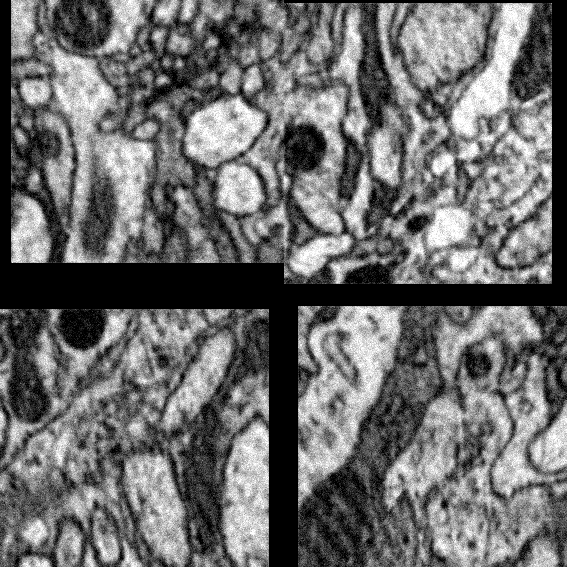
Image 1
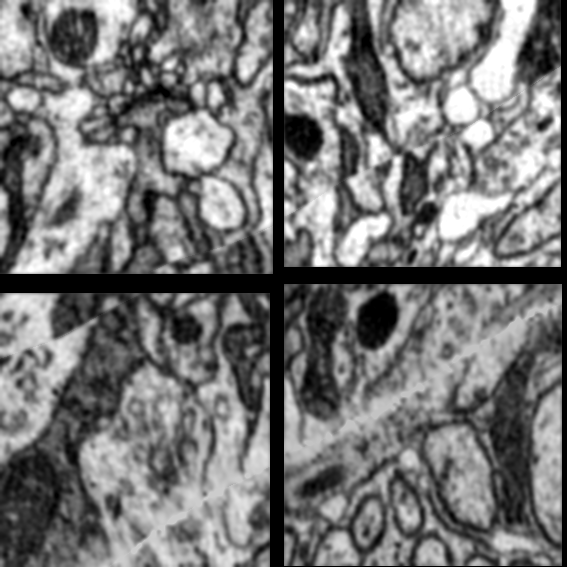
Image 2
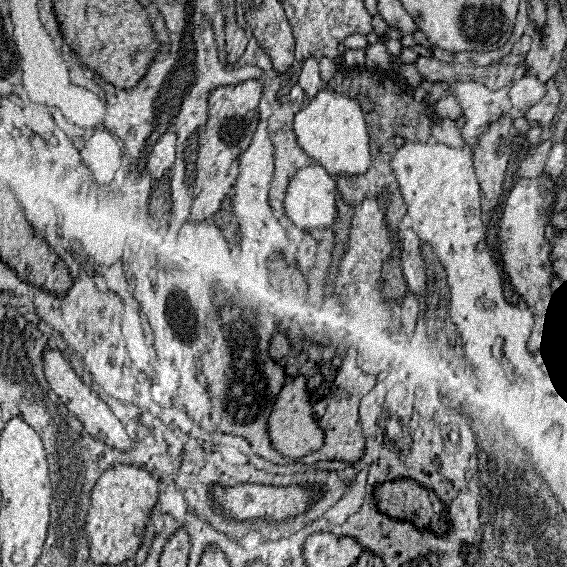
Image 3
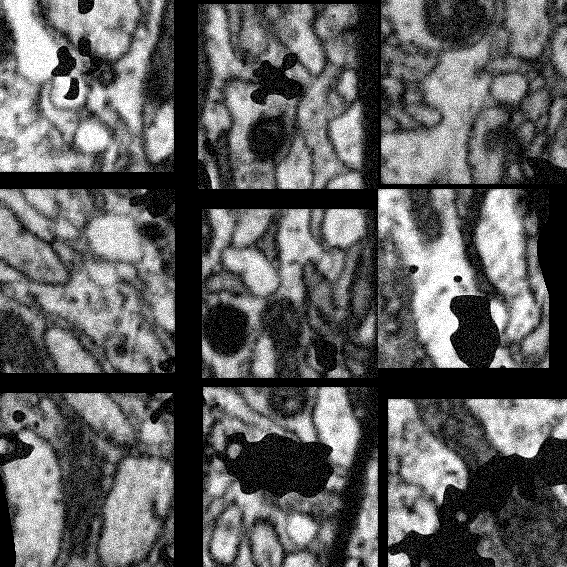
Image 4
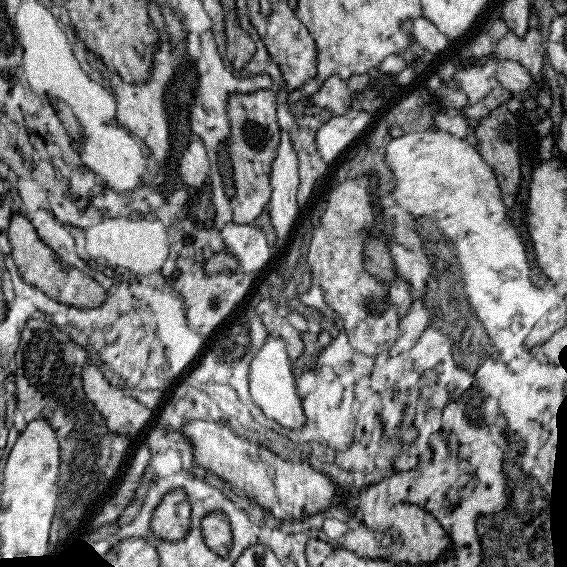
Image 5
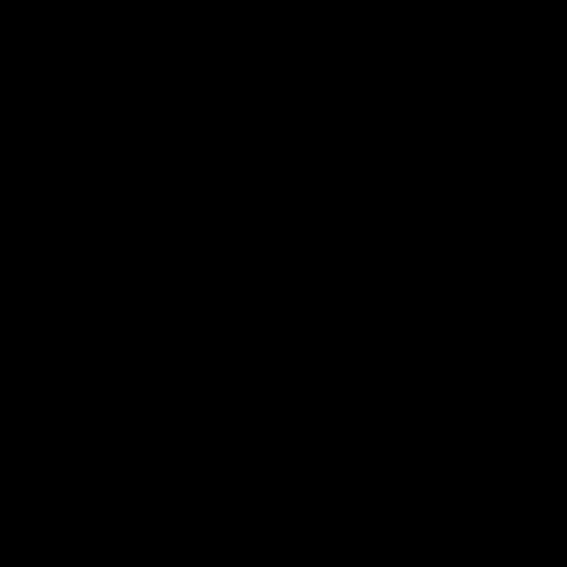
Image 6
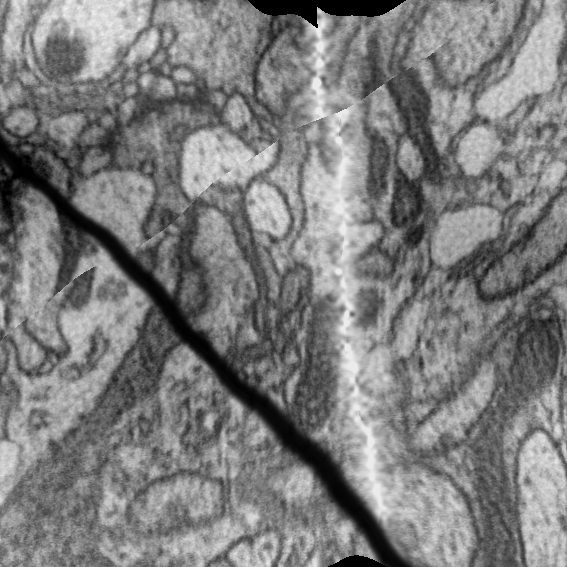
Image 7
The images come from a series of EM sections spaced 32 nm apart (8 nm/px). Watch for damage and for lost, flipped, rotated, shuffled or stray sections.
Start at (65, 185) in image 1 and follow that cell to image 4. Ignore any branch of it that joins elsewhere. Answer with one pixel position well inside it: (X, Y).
(485, 150)

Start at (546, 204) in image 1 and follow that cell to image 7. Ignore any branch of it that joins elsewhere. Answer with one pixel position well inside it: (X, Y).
(542, 247)

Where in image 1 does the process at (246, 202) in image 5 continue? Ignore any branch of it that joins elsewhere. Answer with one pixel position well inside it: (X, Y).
(309, 145)

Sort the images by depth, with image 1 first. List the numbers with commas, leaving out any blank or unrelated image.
1, 4, 2, 3, 7, 5

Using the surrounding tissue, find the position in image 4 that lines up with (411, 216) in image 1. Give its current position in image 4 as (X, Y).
(160, 225)

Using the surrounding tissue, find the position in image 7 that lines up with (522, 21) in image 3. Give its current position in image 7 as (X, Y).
(26, 52)

